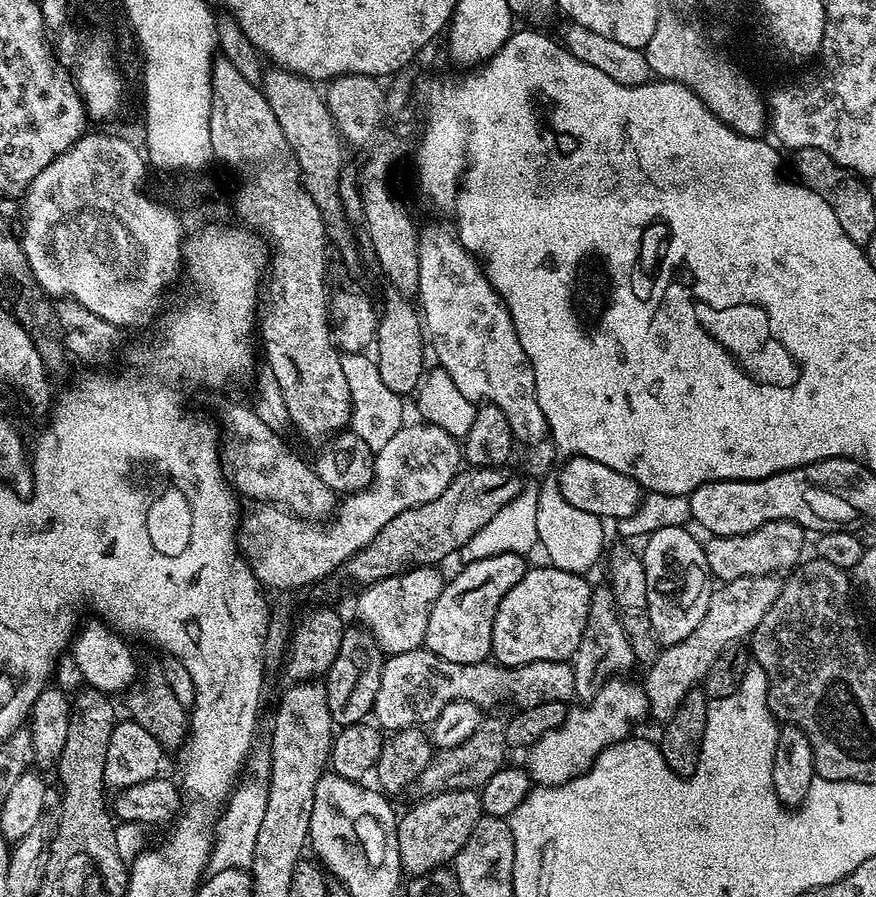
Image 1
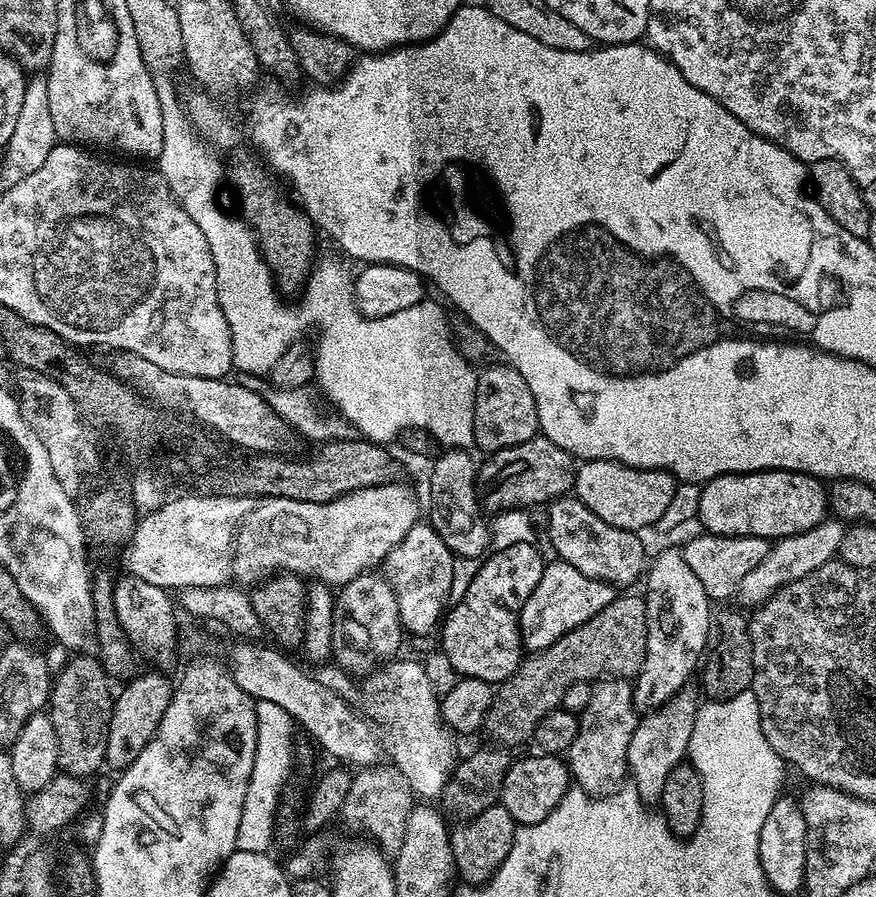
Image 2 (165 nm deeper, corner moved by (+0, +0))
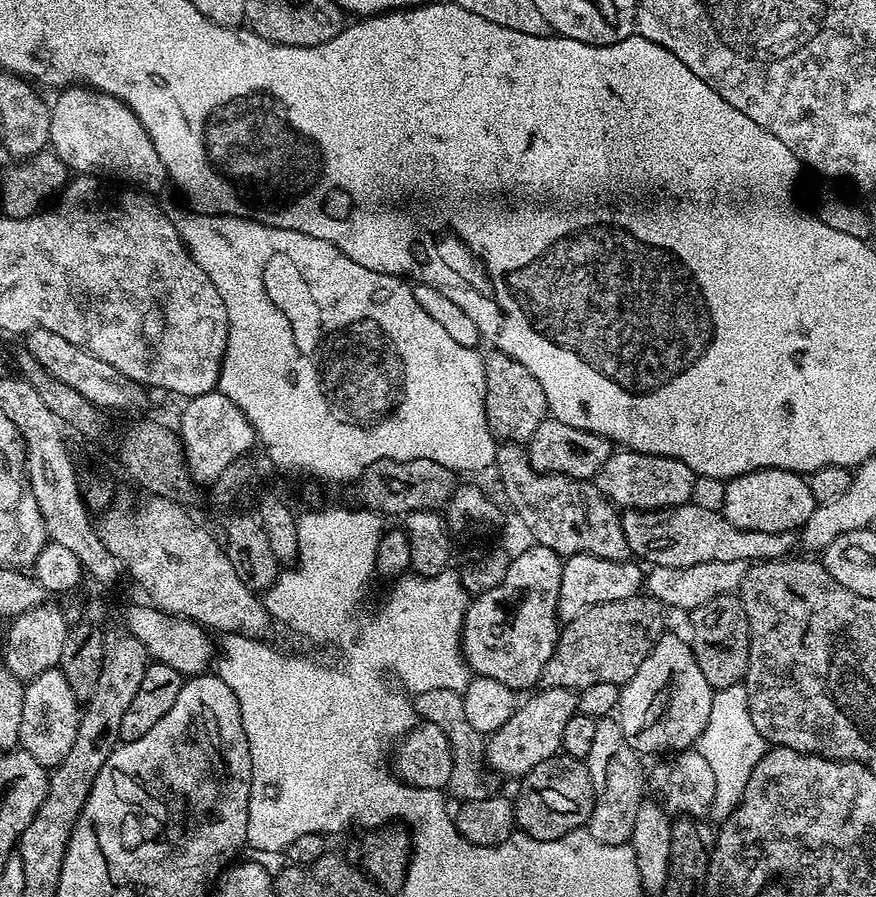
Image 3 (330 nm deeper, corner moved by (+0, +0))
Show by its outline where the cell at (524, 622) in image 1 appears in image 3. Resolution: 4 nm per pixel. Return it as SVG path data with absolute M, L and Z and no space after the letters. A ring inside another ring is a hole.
M578 552L563 561L560 569L560 592L556 598L556 611L561 621L573 620L582 610L602 602L614 602L637 595L645 587L646 572L635 559L607 560Z

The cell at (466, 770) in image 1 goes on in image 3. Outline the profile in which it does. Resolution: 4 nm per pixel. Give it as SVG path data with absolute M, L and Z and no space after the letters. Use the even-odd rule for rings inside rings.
M637 594L630 598L622 598L614 602L602 602L590 606L590 610L582 610L582 614L567 621L559 629L556 645L540 675L540 684L545 688L571 688L579 690L586 686L594 686L594 682L610 682L625 685L634 678L635 672L652 648L659 642L664 627L664 612L660 601L647 594Z

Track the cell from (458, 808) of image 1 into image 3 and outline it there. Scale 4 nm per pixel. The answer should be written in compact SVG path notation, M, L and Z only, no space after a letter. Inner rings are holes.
M571 688L539 689L537 696L517 707L516 713L486 740L486 764L500 776L516 776L523 778L538 762L546 762L546 758L557 755L561 751L562 730L566 730L566 722L577 715L578 696Z

